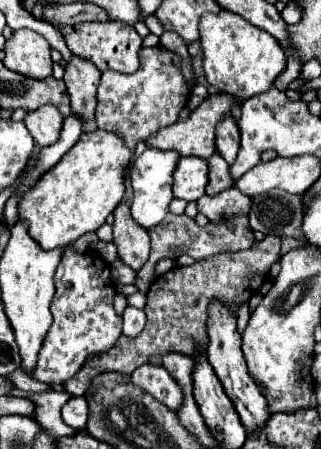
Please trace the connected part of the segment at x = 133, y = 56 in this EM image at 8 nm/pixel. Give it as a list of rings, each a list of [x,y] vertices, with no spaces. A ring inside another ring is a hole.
[[[106,21],[106,23],[86,23],[86,25],[72,25],[62,27],[58,23],[52,23],[62,35],[68,45],[68,49],[90,63],[94,63],[100,71],[112,69],[118,73],[134,73],[138,69],[138,51],[142,47],[142,37],[136,33],[132,25],[126,25],[122,21]]]

